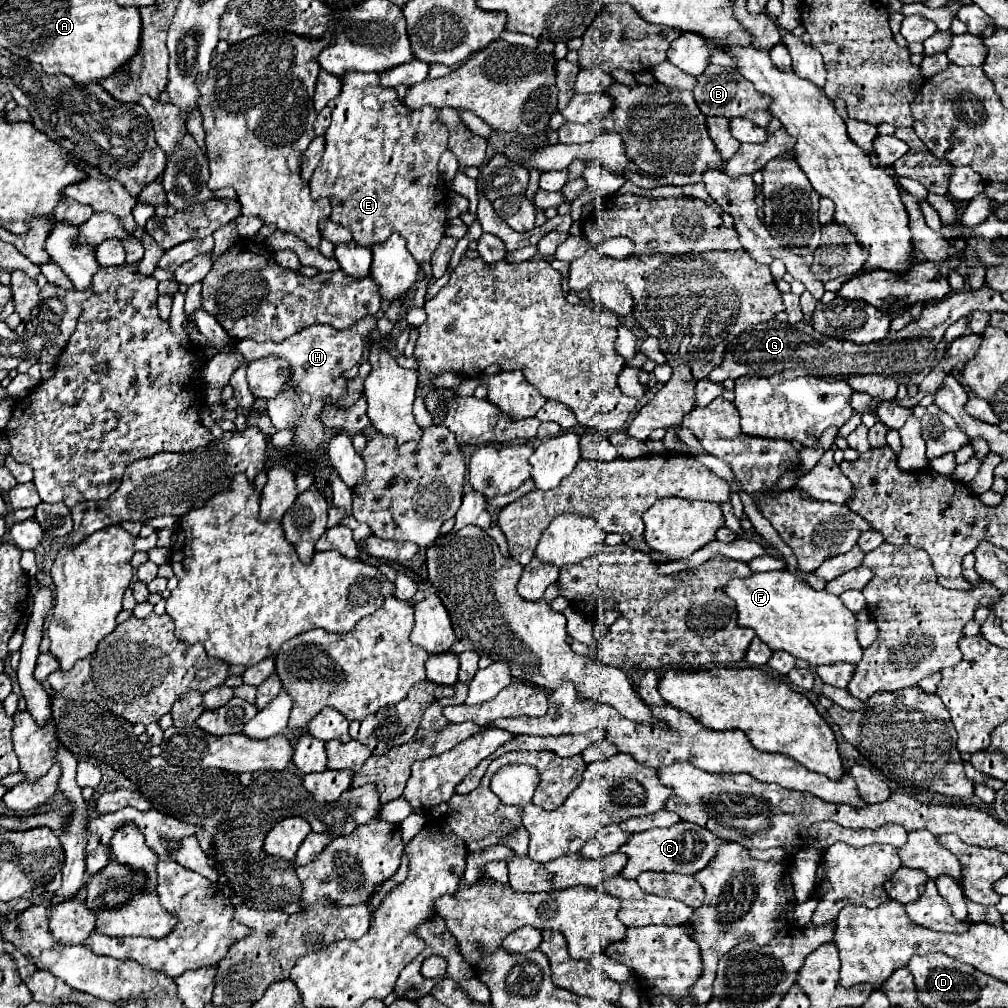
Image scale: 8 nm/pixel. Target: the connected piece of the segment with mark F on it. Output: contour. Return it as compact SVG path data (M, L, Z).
M788 570L752 574L750 578L732 578L724 592L736 602L738 624L752 628L756 636L772 650L792 652L792 656L812 666L850 662L858 664L862 648L856 640L856 618L842 600L828 592L810 588Z

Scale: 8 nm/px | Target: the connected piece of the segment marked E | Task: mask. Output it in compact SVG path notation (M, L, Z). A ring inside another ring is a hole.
M346 72L342 76L342 92L330 104L332 122L326 130L326 150L320 166L310 178L312 198L328 196L332 204L330 220L348 228L354 242L366 248L382 244L392 232L400 232L414 260L428 262L438 248L446 228L446 196L444 182L438 176L440 154L448 148L448 128L438 120L440 110L424 106L420 110L406 108L400 104L394 88L380 84L380 74Z

